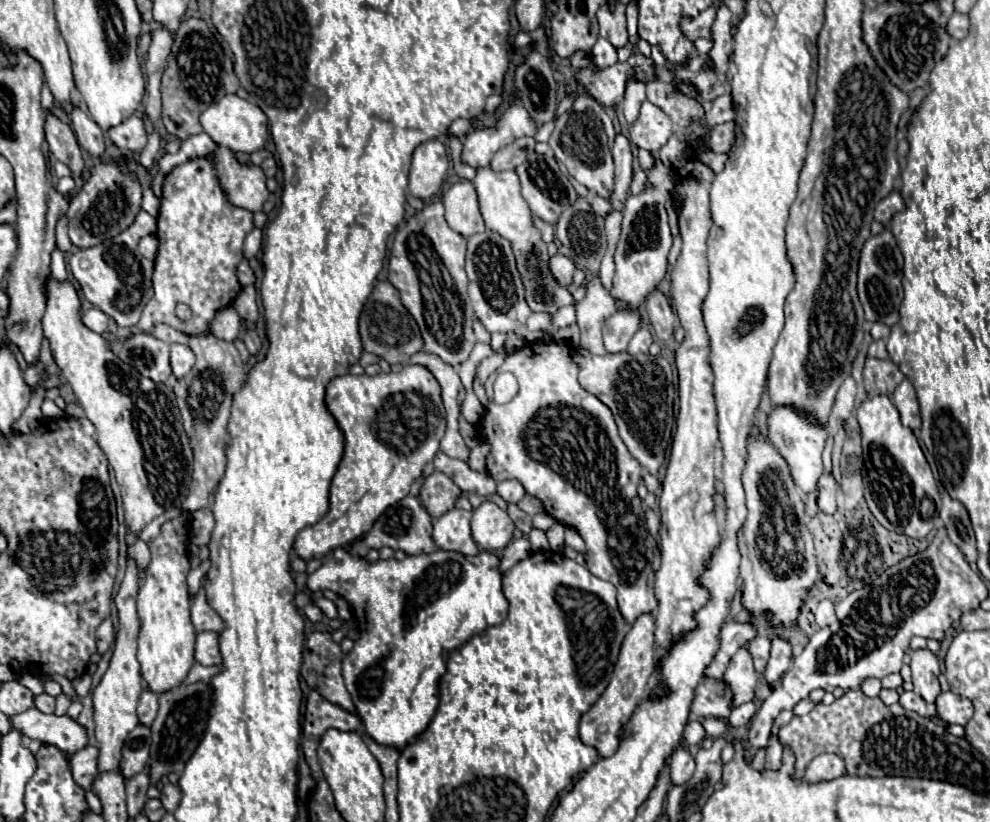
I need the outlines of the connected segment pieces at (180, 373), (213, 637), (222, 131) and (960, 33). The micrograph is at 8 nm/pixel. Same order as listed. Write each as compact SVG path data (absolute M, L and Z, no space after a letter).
M172 344L172 348L170 348L170 366L172 366L172 374L176 378L184 378L194 366L194 352L190 350L190 346Z
M200 632L196 636L196 660L202 666L214 666L214 664L222 662L216 632Z
M226 94L222 100L208 106L200 114L200 124L202 124L204 132L216 144L230 148L234 152L256 152L256 150L264 148L266 138L268 138L268 118L266 118L266 114L256 104L250 104L248 100L238 98L236 94Z
M954 12L954 16L950 18L948 22L948 34L952 38L964 38L968 34L968 26L970 26L970 20L966 14L960 14L960 12Z

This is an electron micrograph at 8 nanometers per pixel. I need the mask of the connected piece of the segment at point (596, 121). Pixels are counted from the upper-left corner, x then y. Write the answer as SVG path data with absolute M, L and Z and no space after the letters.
M580 94L574 100L574 106L568 110L568 120L560 134L560 144L566 154L566 168L570 176L576 182L584 184L590 192L608 200L614 192L614 162L612 162L610 146L608 146L608 136L604 132L604 124L598 116L600 108L602 106L592 96Z

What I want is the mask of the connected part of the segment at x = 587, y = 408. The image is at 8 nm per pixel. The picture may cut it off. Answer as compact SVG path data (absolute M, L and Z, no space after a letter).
M556 342L526 344L522 350L510 354L498 370L512 372L518 378L520 390L508 404L496 404L492 398L492 382L496 372L484 382L488 404L478 424L478 434L490 444L490 456L486 456L488 474L496 482L516 478L530 496L536 496L544 504L544 510L552 514L552 518L576 528L586 542L588 570L616 586L620 612L624 614L626 622L632 624L640 614L652 612L658 604L654 596L654 570L660 560L660 550L646 528L642 500L636 492L638 484L642 482L640 462L628 452L626 444L618 436L610 408L594 394L580 388L576 380L578 370L572 362L572 350L568 346Z

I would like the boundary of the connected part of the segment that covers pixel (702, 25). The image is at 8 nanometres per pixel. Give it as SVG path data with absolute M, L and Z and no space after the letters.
M710 6L704 12L700 12L696 18L684 18L682 20L682 30L690 40L696 38L706 38L712 40L712 24L716 20L718 6Z

